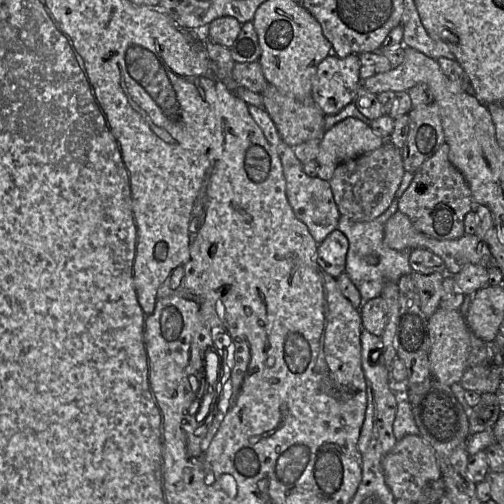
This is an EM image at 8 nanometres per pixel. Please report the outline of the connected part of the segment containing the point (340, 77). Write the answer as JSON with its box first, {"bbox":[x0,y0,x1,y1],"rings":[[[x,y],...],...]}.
{"bbox":[312,54,360,115],"rings":[[[331,54],[318,65],[313,79],[312,98],[325,115],[335,115],[353,102],[360,86],[359,56],[350,54],[345,58],[339,58]]]}

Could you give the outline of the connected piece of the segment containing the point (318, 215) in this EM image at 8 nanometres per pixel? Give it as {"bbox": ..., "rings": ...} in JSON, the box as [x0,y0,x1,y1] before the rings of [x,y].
{"bbox":[247,105,341,244],"rings":[[[247,105],[247,107],[253,120],[261,128],[265,138],[279,155],[286,180],[286,197],[295,216],[307,226],[314,240],[321,244],[331,232],[337,229],[341,215],[335,203],[329,181],[310,177],[305,173],[303,164],[295,156],[293,147],[287,145],[281,139],[274,122],[264,108],[252,105]]]}

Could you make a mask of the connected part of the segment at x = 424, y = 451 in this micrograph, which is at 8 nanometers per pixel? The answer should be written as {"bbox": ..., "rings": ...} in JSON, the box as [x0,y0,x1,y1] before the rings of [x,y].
{"bbox":[382,435,441,502],"rings":[[[406,435],[396,442],[382,460],[385,481],[395,499],[417,502],[426,484],[441,478],[435,452],[421,435]]]}

